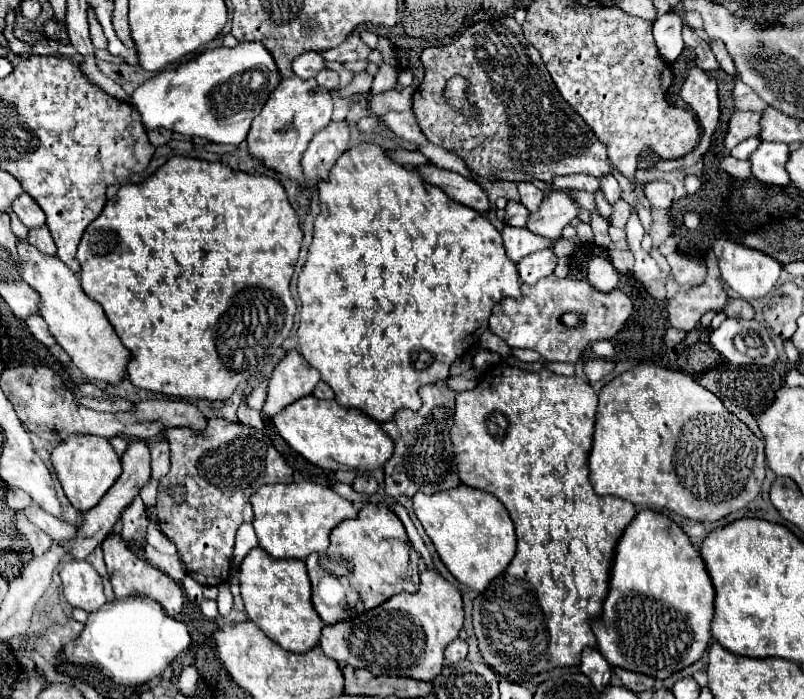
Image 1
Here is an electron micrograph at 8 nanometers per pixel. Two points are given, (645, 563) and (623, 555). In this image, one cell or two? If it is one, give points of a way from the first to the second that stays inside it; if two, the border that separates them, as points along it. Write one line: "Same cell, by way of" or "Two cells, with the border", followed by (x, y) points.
Same cell, by way of (639, 555)

